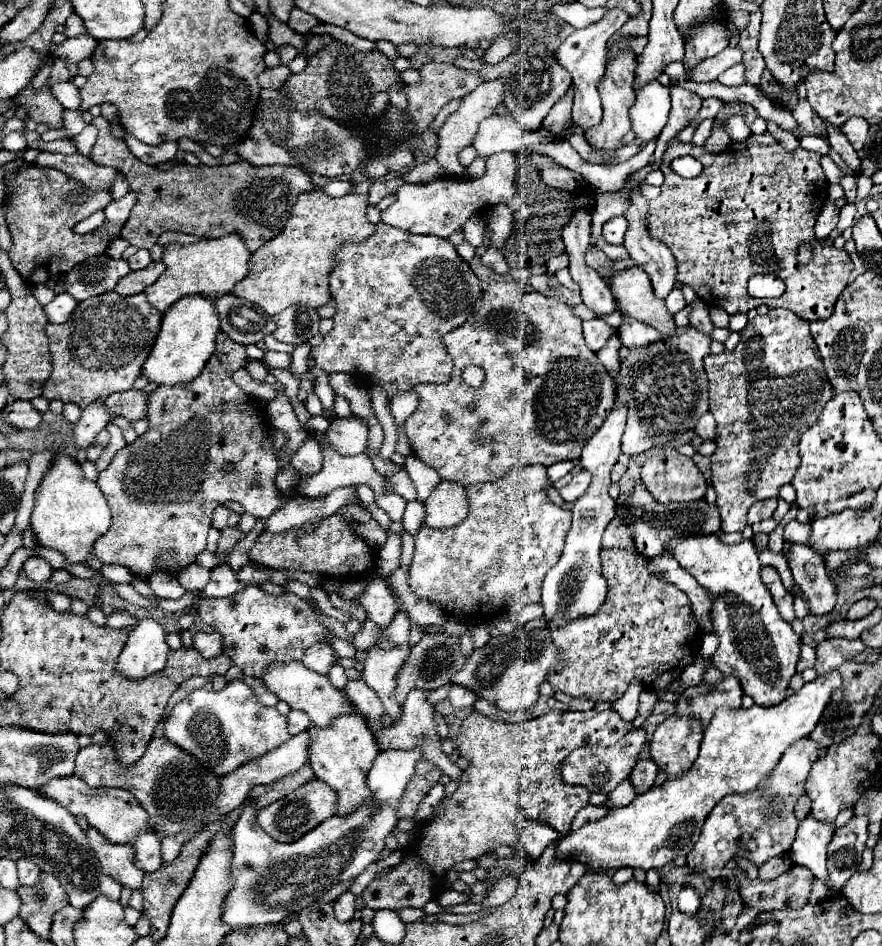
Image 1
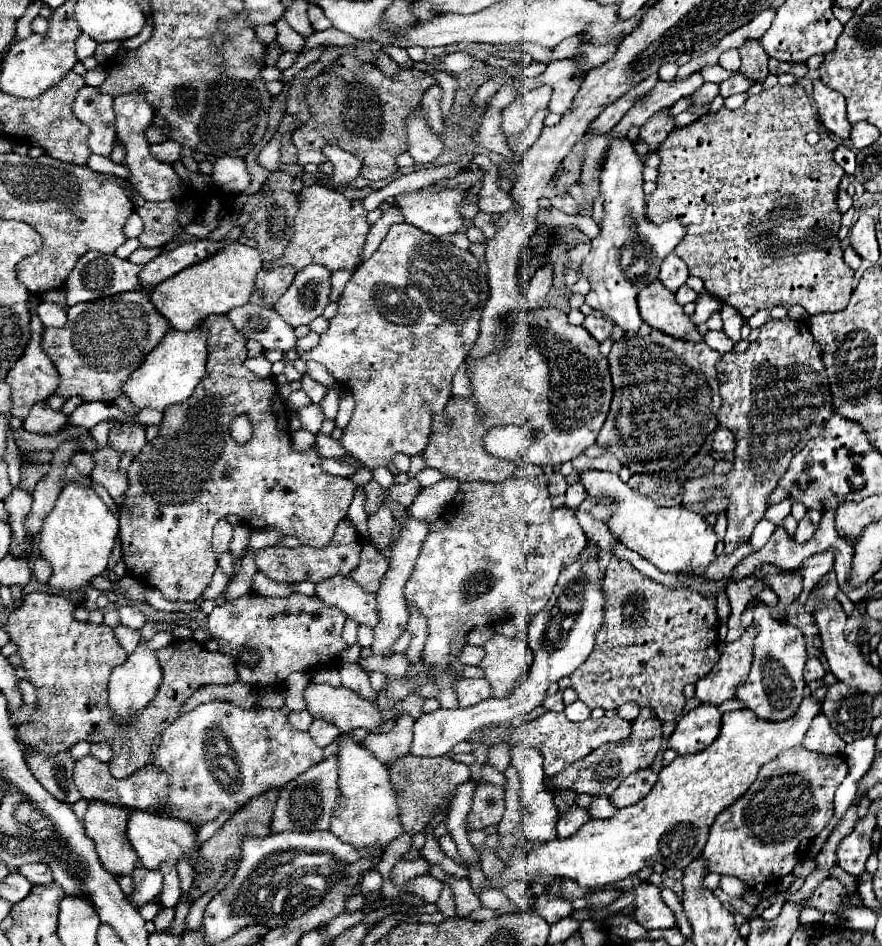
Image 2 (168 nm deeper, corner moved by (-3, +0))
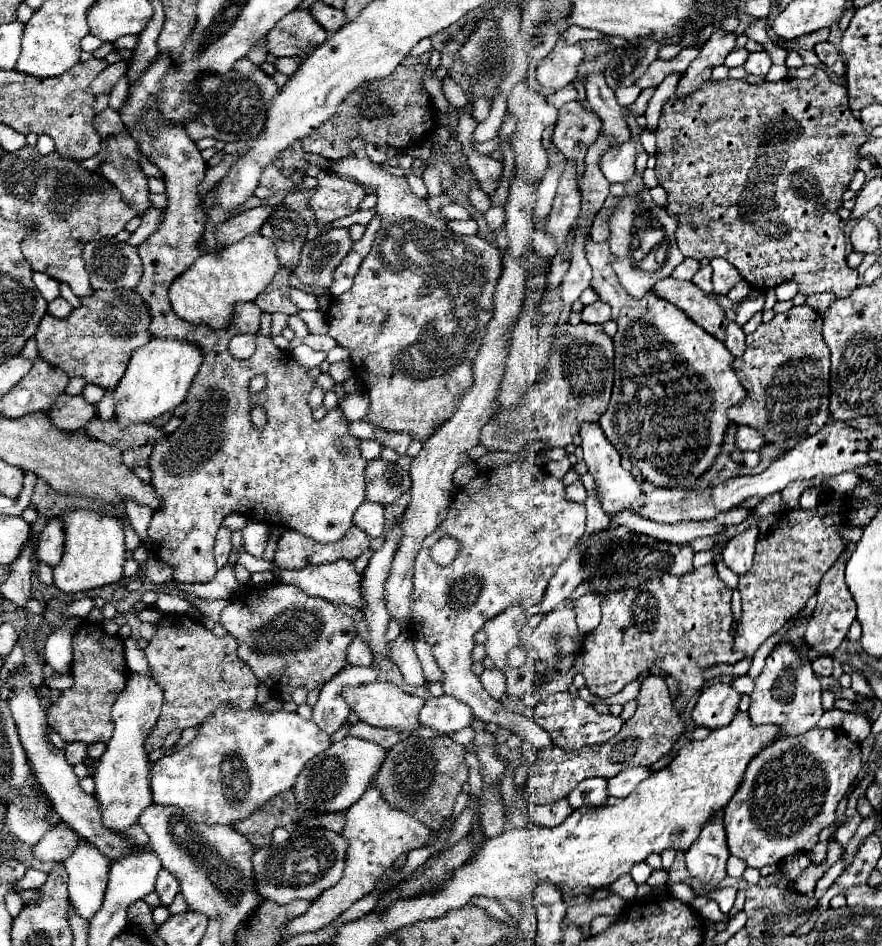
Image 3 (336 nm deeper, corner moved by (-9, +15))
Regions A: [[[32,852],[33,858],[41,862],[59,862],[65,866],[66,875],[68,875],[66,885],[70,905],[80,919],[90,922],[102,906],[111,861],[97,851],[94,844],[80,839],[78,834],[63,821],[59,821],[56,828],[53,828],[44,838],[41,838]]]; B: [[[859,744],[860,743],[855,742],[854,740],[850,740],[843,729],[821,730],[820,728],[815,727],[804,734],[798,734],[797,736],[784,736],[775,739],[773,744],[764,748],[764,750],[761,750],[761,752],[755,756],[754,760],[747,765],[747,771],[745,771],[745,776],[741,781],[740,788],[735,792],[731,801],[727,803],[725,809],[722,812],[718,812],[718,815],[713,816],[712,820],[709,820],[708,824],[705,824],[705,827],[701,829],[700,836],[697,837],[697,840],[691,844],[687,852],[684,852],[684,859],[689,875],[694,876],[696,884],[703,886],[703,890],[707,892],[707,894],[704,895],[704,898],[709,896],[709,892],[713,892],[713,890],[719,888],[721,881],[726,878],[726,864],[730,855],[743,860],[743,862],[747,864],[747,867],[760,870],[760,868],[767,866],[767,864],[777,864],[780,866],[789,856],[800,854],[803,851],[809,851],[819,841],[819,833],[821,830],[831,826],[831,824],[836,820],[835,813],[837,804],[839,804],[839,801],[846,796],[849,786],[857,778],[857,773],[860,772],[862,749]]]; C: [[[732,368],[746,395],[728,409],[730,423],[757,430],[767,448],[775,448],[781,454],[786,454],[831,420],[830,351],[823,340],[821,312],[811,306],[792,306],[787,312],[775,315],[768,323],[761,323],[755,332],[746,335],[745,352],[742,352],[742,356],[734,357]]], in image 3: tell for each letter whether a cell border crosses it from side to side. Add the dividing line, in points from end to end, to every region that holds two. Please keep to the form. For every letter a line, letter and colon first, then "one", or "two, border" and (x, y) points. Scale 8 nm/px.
A: two, border (80, 839), (76, 850), (61, 862)
B: two, border (722, 812), (721, 818), (725, 842), (730, 854)
C: one

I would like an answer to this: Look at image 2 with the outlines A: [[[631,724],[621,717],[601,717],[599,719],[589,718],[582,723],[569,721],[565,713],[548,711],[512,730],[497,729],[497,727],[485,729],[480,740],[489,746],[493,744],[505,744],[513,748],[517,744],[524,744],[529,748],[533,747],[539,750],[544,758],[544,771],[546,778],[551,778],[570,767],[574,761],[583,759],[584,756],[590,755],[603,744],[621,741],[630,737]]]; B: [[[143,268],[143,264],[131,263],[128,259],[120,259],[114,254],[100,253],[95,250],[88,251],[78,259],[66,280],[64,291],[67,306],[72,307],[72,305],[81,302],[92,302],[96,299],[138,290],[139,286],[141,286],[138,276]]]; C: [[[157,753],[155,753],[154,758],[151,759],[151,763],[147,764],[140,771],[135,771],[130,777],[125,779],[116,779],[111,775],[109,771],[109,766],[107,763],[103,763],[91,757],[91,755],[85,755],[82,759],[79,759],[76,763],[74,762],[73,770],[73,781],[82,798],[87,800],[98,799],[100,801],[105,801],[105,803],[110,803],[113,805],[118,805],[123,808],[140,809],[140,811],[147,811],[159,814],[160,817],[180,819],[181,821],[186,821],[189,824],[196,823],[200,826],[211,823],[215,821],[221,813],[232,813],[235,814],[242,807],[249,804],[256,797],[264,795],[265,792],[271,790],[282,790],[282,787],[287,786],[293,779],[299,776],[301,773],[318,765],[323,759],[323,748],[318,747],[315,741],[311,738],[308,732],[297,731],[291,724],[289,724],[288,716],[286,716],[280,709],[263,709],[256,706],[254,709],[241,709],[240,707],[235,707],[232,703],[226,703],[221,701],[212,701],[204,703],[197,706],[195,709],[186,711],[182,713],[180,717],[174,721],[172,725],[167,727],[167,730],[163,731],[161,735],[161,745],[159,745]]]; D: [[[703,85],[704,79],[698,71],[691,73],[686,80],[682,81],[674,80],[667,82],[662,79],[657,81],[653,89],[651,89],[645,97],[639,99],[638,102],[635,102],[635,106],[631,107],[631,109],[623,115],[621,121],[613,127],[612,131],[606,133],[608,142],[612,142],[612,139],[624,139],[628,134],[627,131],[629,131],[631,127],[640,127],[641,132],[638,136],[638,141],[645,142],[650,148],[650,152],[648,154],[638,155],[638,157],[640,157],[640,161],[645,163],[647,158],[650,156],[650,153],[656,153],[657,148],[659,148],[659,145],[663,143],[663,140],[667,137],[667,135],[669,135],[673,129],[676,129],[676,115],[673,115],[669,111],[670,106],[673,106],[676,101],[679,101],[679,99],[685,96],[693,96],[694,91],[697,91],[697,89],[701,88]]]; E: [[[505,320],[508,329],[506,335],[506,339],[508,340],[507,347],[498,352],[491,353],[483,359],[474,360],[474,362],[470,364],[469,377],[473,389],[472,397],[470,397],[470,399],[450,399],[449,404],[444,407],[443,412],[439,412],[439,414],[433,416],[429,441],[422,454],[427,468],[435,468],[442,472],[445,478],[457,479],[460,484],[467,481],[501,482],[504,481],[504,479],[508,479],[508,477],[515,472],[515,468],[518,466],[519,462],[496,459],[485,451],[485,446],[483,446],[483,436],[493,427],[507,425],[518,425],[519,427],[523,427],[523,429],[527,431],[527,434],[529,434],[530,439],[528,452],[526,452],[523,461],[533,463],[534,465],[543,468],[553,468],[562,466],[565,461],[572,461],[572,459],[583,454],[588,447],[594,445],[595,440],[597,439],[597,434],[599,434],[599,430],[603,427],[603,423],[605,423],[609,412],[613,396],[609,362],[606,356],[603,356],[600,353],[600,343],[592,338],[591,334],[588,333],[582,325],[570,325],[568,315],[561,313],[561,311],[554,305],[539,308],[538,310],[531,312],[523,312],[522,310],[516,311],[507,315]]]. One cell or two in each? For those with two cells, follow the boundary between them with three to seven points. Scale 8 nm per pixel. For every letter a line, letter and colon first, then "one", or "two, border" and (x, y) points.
A: one
B: one
C: two, border (150, 763), (155, 764), (167, 776), (168, 780), (167, 793), (159, 801), (157, 812)
D: two, border (668, 108), (664, 107), (653, 114), (640, 127)
E: one

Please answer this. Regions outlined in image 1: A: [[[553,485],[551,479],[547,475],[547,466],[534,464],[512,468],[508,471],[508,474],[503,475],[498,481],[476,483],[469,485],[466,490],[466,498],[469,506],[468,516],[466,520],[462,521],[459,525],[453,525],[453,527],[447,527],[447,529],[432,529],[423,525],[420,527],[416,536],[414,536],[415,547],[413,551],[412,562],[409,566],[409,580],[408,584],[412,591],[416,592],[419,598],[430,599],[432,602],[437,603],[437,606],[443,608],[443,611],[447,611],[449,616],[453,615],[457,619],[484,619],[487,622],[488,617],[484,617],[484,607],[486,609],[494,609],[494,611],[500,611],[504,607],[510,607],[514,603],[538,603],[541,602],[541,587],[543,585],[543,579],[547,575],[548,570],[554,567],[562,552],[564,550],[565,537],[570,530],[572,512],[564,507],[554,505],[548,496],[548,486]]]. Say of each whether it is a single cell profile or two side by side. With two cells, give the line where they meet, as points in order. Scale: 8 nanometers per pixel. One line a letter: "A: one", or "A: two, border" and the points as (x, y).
A: one

